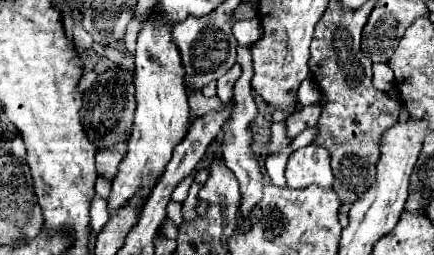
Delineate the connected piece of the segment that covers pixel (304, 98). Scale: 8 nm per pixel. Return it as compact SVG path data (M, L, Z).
M311 78L305 79L301 83L297 98L302 106L315 104L319 101L319 88Z

